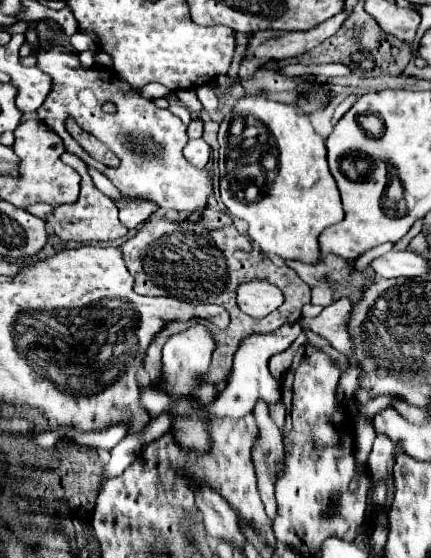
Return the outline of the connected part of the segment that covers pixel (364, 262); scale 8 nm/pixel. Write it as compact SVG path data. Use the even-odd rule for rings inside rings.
M389 242L389 244L383 244L383 246L379 246L379 248L373 248L373 250L365 252L363 256L359 256L359 258L355 260L355 270L367 268L367 266L369 266L369 260L373 260L373 258L377 258L377 256L381 256L381 254L385 254L385 252L389 252L389 250L393 250L393 248L395 248L395 244Z

